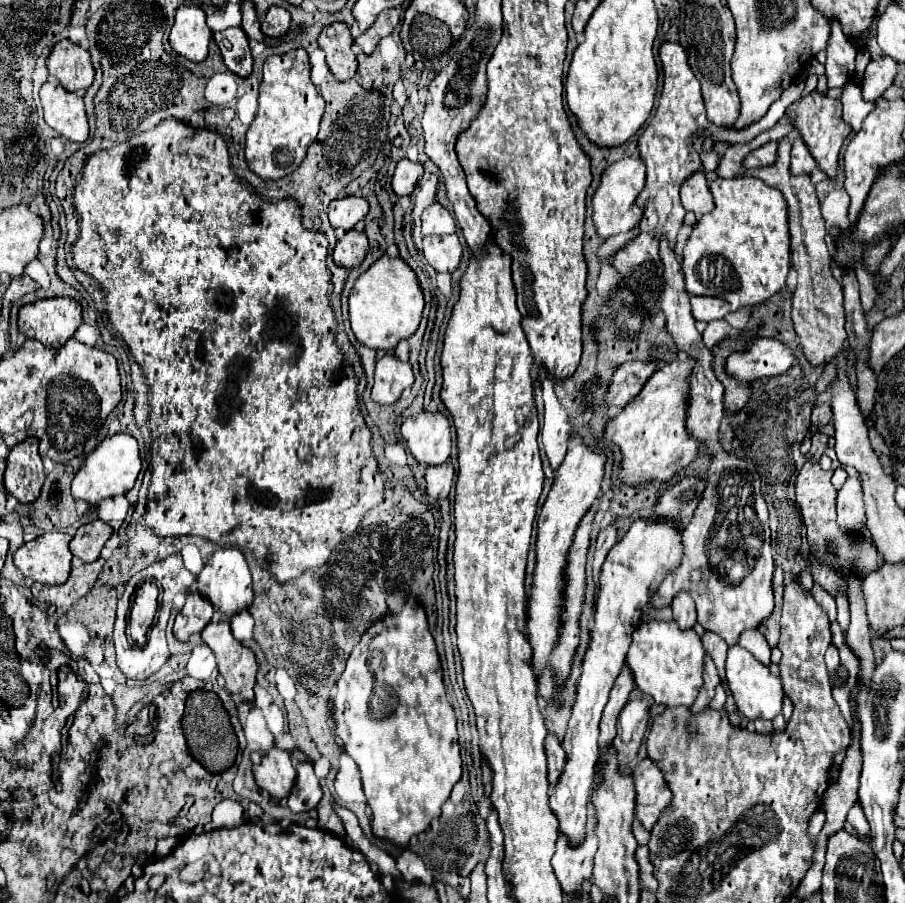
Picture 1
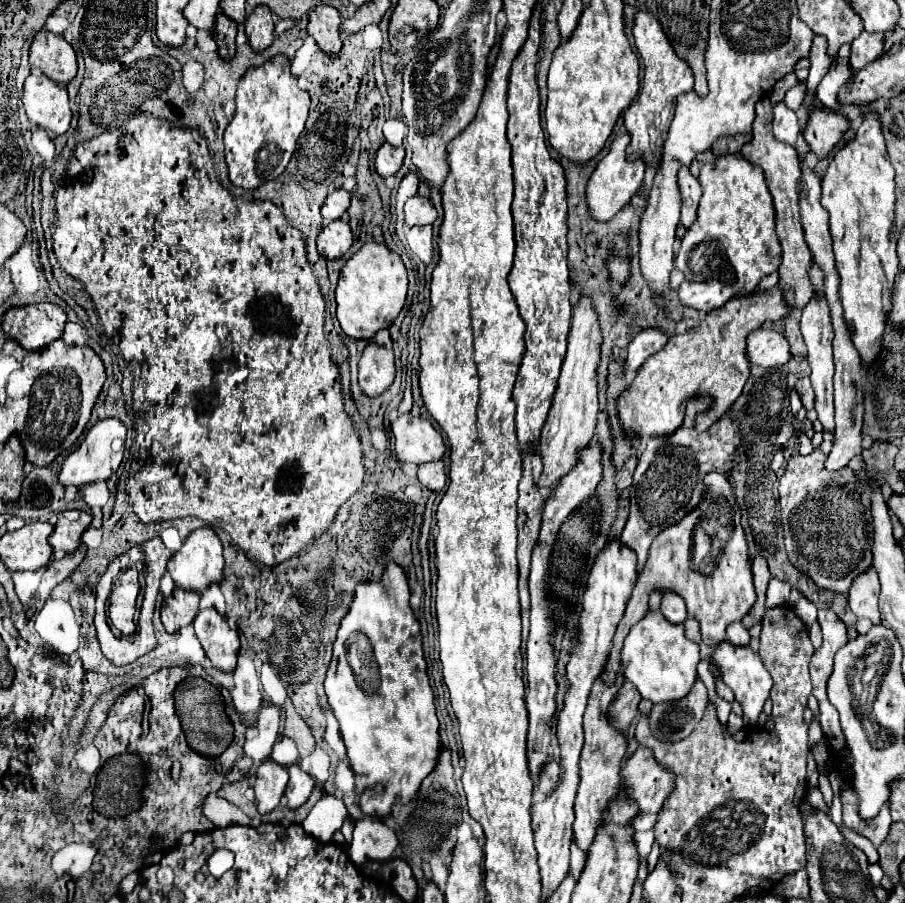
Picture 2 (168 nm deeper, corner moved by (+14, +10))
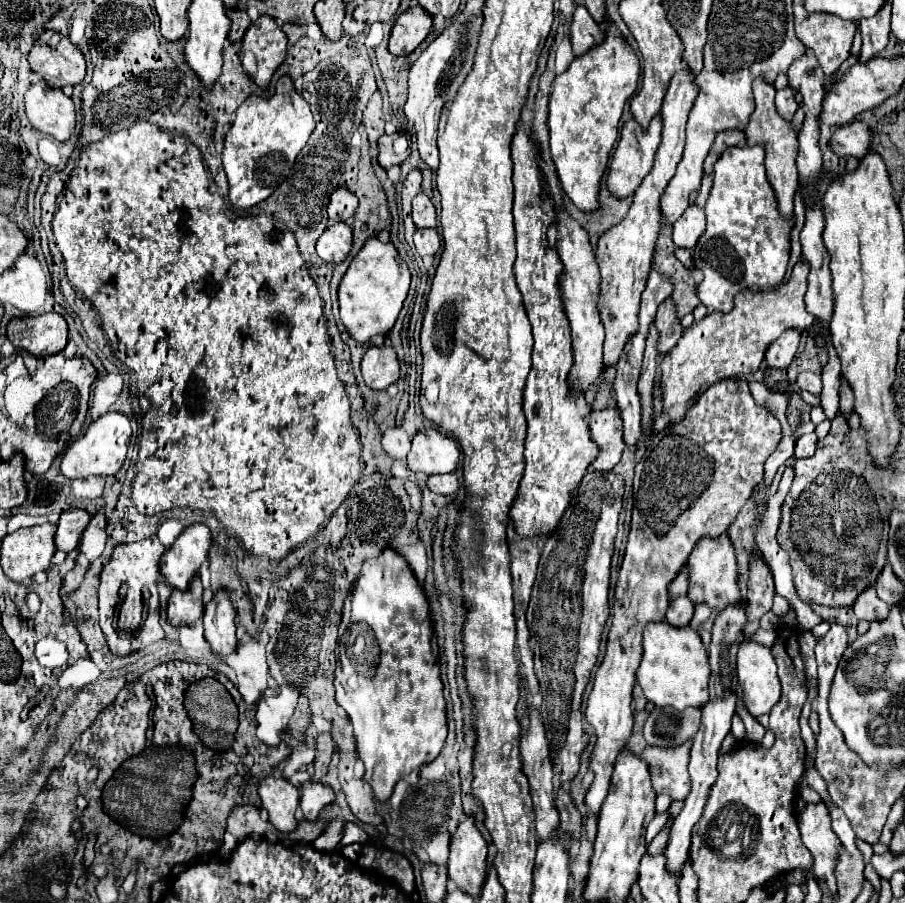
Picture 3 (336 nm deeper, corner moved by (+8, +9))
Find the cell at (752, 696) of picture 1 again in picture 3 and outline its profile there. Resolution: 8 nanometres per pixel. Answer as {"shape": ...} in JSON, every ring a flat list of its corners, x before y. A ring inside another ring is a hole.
{"shape":[[743,641,739,645,735,669,747,711,753,717,769,713,781,697,777,665,771,649,755,641]]}

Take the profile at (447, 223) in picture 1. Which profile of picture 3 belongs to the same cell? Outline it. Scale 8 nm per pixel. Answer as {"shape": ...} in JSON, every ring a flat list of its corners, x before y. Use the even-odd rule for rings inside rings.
{"shape":[[419,193,413,199,413,211,411,211,413,223,419,229,425,227,437,227,437,213,435,213,435,205,431,203,431,199,425,193]]}

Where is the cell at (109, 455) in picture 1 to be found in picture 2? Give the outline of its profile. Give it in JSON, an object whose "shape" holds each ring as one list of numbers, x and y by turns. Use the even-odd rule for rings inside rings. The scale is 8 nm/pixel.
{"shape":[[105,418,105,420,97,420,93,424,93,428,85,434,85,438,79,442,79,446,65,458,61,470,59,470,59,480,63,486,83,486,89,482,97,482,97,480,109,480,121,460,123,460,123,446,125,446,125,424,119,418]]}

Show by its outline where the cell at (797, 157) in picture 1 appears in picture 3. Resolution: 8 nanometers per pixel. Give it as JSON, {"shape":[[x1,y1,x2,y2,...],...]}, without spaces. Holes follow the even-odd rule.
{"shape":[[787,87,787,89,781,89,777,91,777,97,775,97,775,105,777,105,777,111,779,115,785,119,785,121,793,121,795,113,797,113,797,101,795,101,795,95,793,91]]}

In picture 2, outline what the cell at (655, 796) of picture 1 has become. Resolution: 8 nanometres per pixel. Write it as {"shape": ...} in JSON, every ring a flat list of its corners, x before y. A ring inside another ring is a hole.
{"shape":[[647,746,637,748,621,774,625,776,625,794,637,800,641,812,657,814,675,788,675,774,663,768]]}

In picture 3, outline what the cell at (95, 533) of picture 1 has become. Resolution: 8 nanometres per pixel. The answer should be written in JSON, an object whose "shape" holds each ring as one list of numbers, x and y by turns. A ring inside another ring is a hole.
{"shape":[[69,509,61,515,59,525,57,525,57,533,55,533,55,545,57,549,69,553,73,549,77,549,79,545,79,537,83,535,83,529,89,525,91,515,83,509]]}

